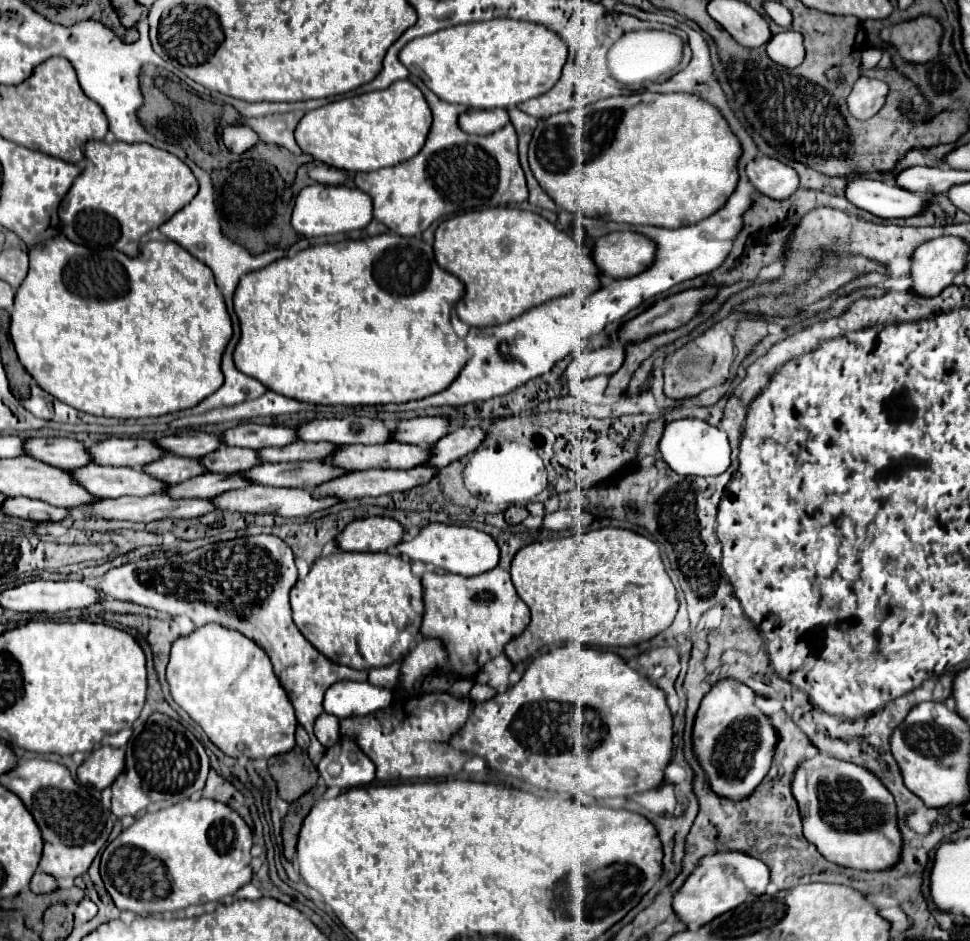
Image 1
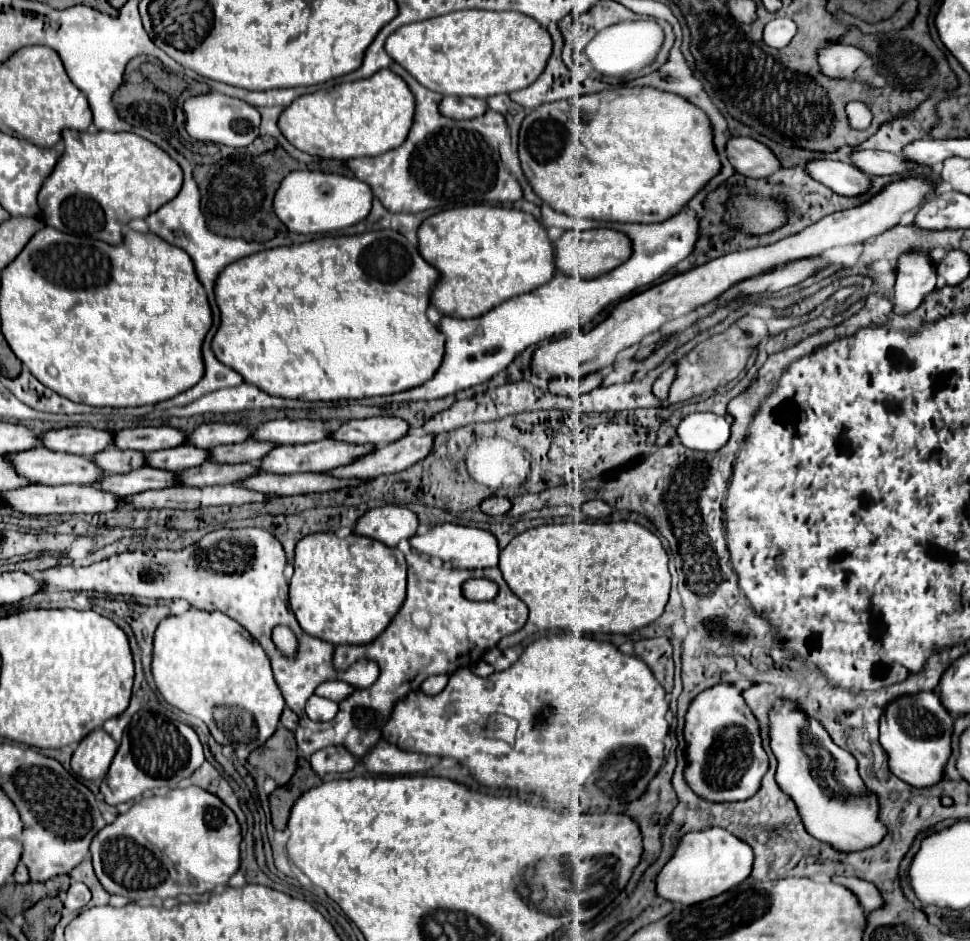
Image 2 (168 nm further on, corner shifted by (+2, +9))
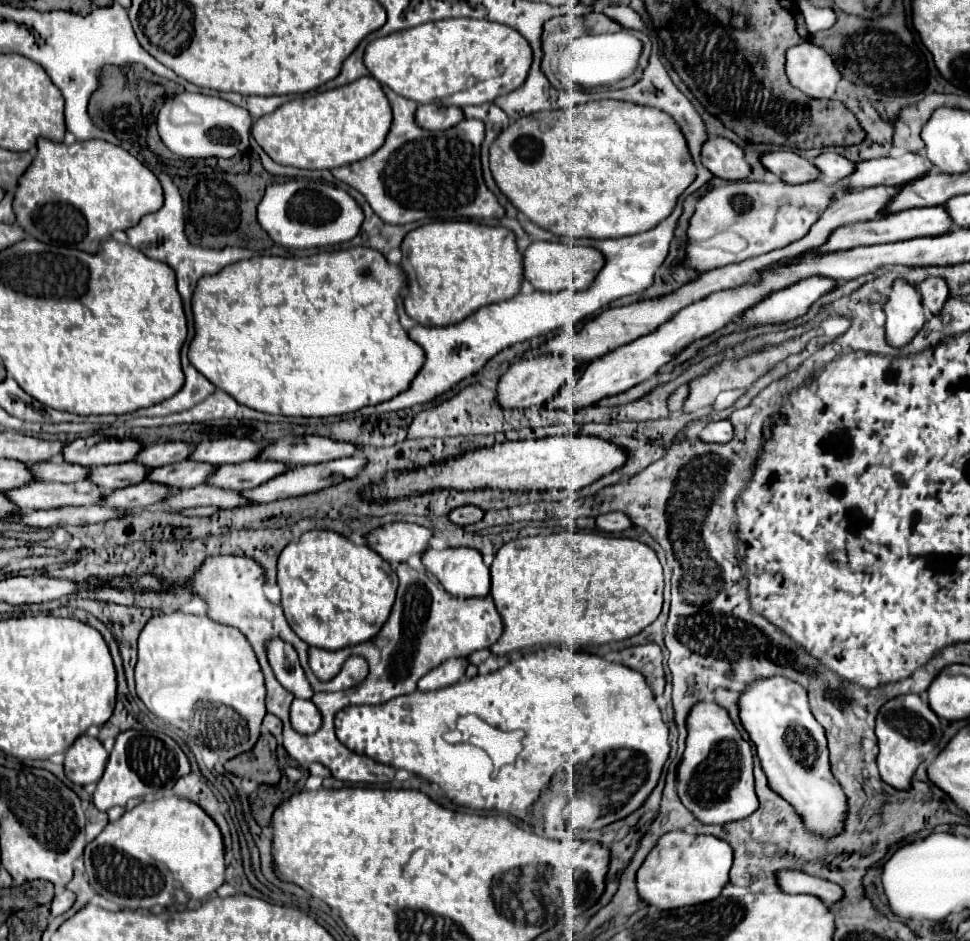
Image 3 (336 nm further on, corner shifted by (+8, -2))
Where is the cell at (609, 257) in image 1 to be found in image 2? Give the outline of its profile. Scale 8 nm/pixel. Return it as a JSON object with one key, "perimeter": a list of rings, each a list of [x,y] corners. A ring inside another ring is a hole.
{"perimeter":[[[590,229],[590,231],[564,231],[556,243],[556,269],[574,277],[592,279],[612,271],[626,263],[632,255],[632,241],[626,233],[614,229]]]}

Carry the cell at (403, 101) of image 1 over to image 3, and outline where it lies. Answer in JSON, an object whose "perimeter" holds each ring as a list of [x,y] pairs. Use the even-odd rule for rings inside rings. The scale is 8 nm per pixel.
{"perimeter":[[[362,76],[328,92],[290,100],[272,114],[260,116],[250,132],[260,148],[282,166],[330,170],[356,162],[380,148],[384,134],[388,134],[388,122],[392,122],[392,110],[388,110],[380,84],[372,76]]]}

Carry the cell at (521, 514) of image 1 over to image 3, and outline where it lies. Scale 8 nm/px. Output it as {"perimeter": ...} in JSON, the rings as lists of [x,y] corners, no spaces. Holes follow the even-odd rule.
{"perimeter":[[[460,506],[448,514],[448,520],[458,526],[466,526],[466,524],[474,524],[474,522],[482,520],[482,516],[484,516],[484,512],[476,506]]]}

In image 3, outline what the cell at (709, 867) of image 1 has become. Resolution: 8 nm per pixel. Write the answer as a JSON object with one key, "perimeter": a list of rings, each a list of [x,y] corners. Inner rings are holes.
{"perimeter":[[[672,830],[656,842],[640,866],[636,876],[638,894],[642,900],[654,904],[660,910],[674,910],[680,906],[712,900],[728,882],[732,856],[732,848],[720,838]]]}

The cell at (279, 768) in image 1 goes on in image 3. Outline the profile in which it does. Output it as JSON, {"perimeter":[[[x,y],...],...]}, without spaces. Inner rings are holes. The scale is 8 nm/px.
{"perimeter":[[[264,730],[256,746],[242,754],[242,762],[232,762],[232,766],[234,770],[242,768],[242,778],[250,778],[258,784],[278,784],[282,774],[276,764],[276,738]]]}

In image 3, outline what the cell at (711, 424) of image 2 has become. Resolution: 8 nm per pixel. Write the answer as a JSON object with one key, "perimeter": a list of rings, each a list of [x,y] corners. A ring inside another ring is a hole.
{"perimeter":[[[712,420],[700,432],[700,438],[704,438],[704,442],[728,442],[732,440],[732,436],[734,436],[734,426],[730,420]]]}

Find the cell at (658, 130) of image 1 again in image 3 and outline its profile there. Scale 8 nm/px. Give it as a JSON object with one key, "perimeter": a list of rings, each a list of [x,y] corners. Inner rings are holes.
{"perimeter":[[[600,100],[600,102],[586,102],[586,104],[578,104],[578,106],[574,106],[574,108],[570,108],[570,110],[550,110],[550,112],[540,112],[540,114],[530,114],[530,116],[524,116],[524,118],[520,118],[520,120],[516,120],[514,124],[510,124],[508,128],[504,128],[502,132],[500,132],[500,136],[492,142],[492,146],[490,146],[490,170],[492,170],[492,176],[494,176],[494,180],[496,180],[496,184],[498,184],[498,188],[502,190],[502,194],[530,220],[530,222],[534,222],[536,226],[540,226],[540,228],[544,228],[544,230],[548,230],[548,232],[552,232],[552,234],[558,234],[558,236],[568,236],[568,238],[622,238],[622,236],[628,236],[628,234],[636,234],[636,232],[644,232],[644,230],[650,230],[652,226],[656,226],[656,222],[660,222],[660,218],[666,218],[670,212],[672,212],[672,206],[676,204],[676,200],[678,200],[678,196],[692,184],[692,180],[696,178],[696,168],[694,168],[694,164],[692,164],[692,156],[690,156],[690,152],[688,152],[688,146],[686,146],[686,140],[684,140],[684,136],[680,136],[680,130],[676,130],[676,122],[672,122],[672,118],[668,118],[668,114],[664,114],[662,110],[652,110],[652,108],[648,108],[648,106],[636,106],[636,104],[632,104],[632,102],[620,102],[620,100]],[[494,144],[502,150],[502,158],[500,158],[500,162],[508,168],[508,172],[510,172],[510,176],[494,176]]]}

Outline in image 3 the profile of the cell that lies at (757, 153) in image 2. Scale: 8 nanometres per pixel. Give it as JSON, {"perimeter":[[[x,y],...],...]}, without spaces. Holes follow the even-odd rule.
{"perimeter":[[[722,136],[708,138],[702,144],[702,164],[722,180],[744,180],[750,174],[742,148]]]}

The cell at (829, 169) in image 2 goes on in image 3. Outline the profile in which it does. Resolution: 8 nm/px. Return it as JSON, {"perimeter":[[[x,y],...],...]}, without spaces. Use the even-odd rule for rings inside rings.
{"perimeter":[[[790,150],[766,152],[766,154],[762,154],[760,162],[762,162],[762,166],[766,170],[776,174],[784,182],[792,182],[792,184],[808,182],[810,178],[820,176],[820,172],[814,166],[810,166],[810,160],[798,156],[798,154],[790,152]]]}

